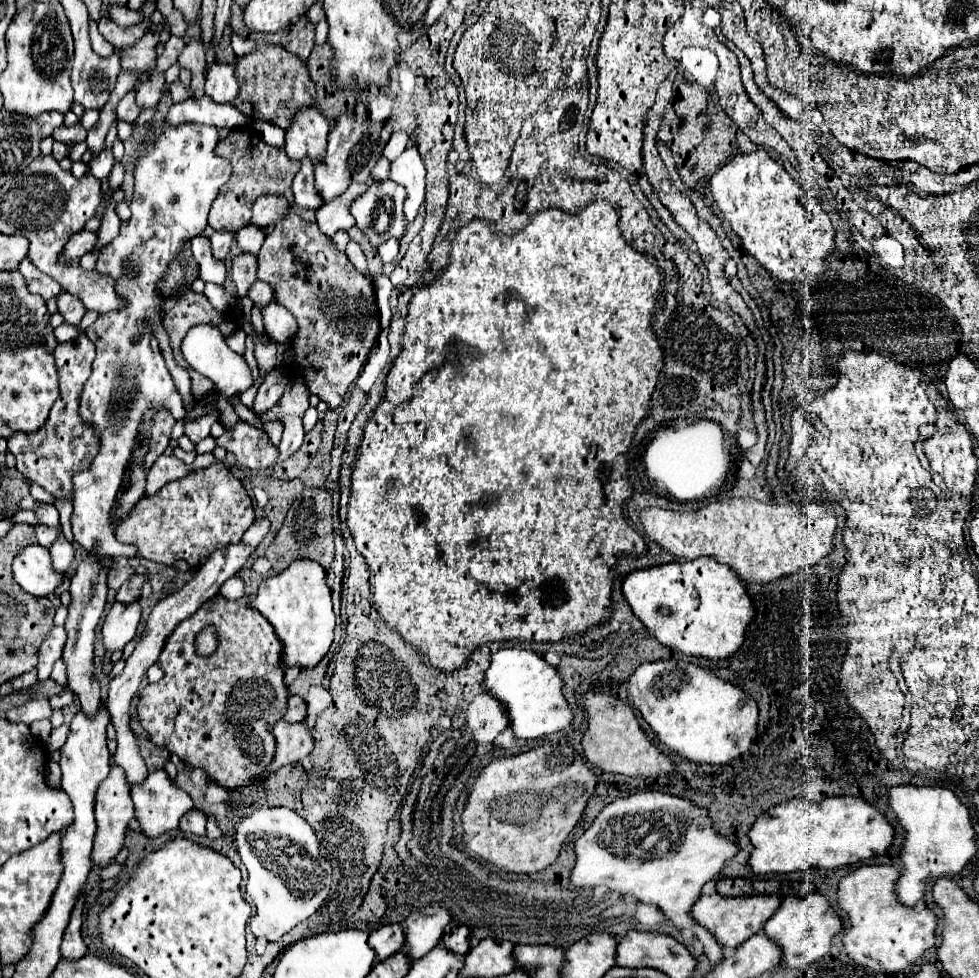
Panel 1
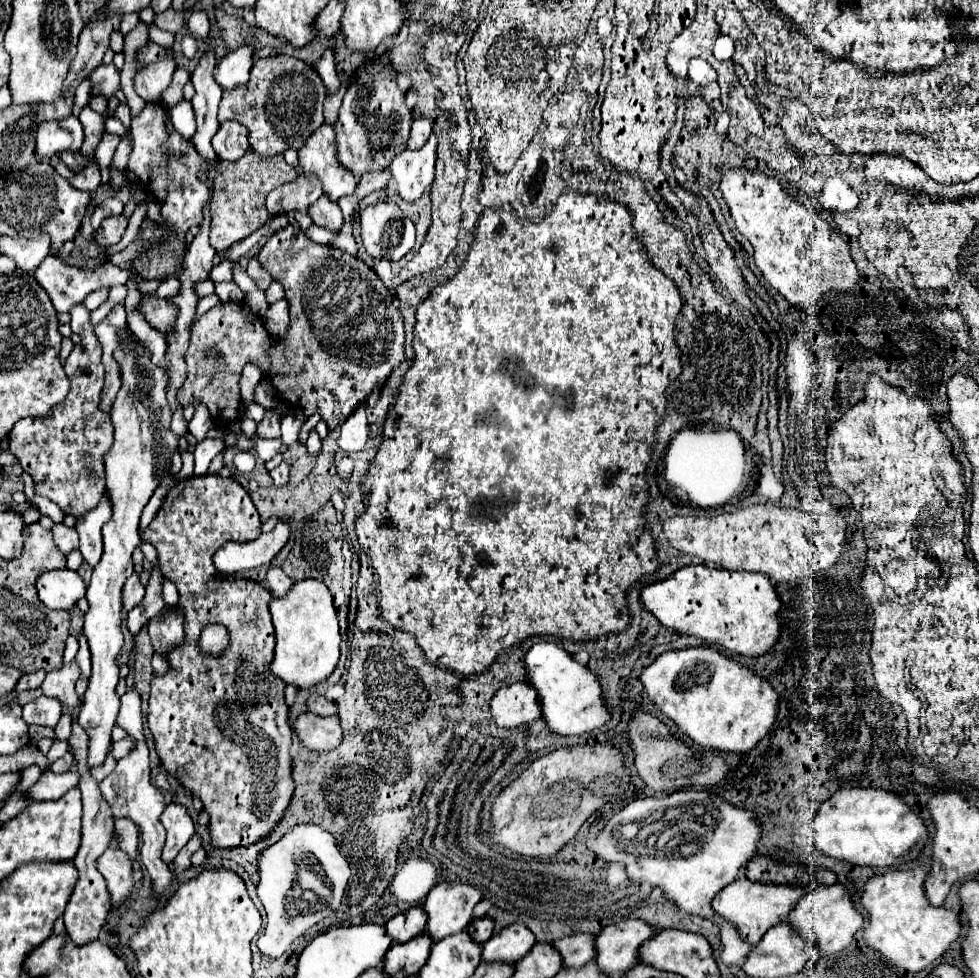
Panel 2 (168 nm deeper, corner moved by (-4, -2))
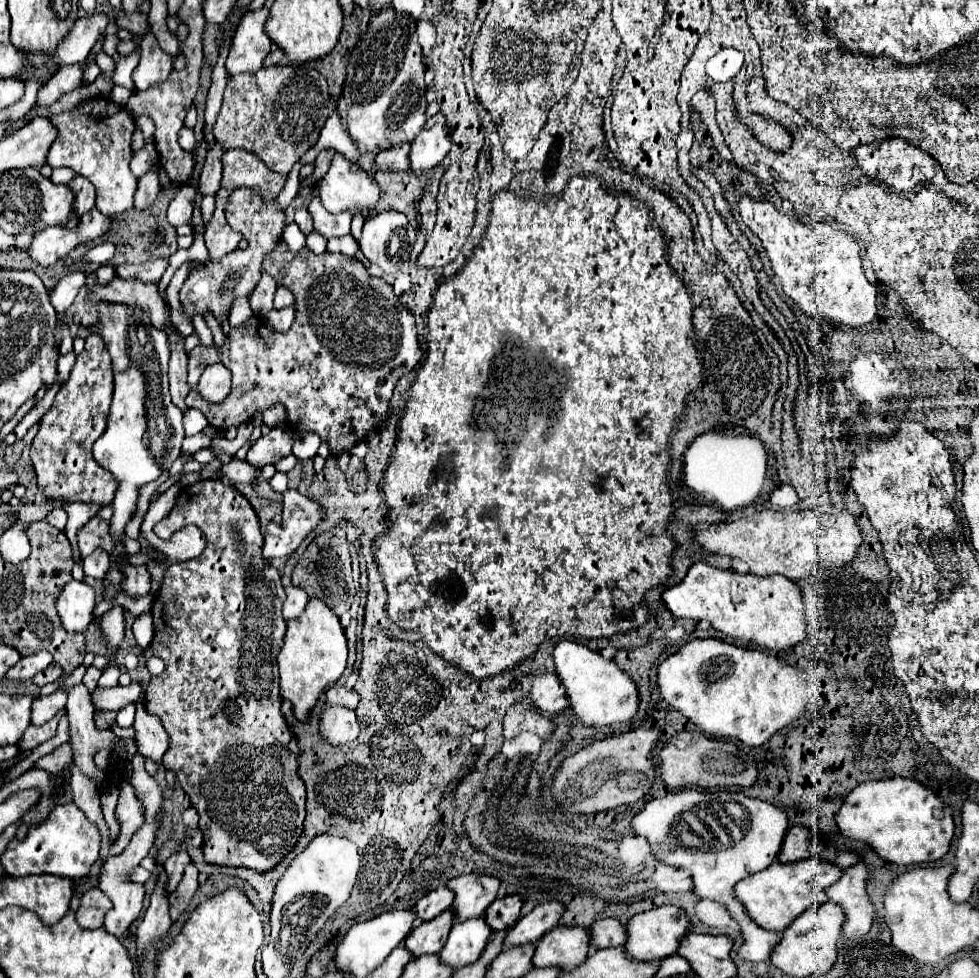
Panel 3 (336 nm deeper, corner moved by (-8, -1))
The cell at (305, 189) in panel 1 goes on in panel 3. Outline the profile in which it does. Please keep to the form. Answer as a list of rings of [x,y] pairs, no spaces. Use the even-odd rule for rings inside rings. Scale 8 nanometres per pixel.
[[[312,199],[310,205],[308,205],[308,211],[312,213],[312,219],[314,219],[314,229],[324,237],[324,239],[330,239],[330,237],[344,237],[350,233],[350,221],[352,221],[352,215],[350,213],[338,213],[338,215],[332,215],[324,209],[324,205],[320,205],[320,199]]]

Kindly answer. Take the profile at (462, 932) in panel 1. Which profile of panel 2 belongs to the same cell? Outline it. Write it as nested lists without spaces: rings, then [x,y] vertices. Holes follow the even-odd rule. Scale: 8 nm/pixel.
[[[478,918],[470,922],[466,932],[470,934],[470,938],[474,938],[476,944],[484,944],[492,936],[492,930],[494,930],[494,922],[490,918]]]

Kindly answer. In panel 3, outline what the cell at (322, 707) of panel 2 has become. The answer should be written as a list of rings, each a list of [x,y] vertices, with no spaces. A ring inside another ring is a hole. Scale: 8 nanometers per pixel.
[[[332,687],[326,691],[326,705],[344,705],[348,709],[356,709],[360,697],[356,691],[342,687]]]

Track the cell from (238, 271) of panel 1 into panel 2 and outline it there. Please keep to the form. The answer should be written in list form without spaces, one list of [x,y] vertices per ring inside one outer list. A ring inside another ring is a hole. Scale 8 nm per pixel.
[[[250,258],[250,260],[248,260],[246,272],[248,272],[248,276],[256,282],[256,286],[258,286],[260,290],[266,290],[266,288],[270,286],[270,282],[272,282],[270,274],[260,266],[260,262],[258,262],[256,258]]]

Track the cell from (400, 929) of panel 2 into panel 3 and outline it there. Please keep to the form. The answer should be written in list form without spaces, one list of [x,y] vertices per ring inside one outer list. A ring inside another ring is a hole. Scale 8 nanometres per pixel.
[[[442,885],[442,887],[430,891],[428,895],[424,895],[416,903],[414,911],[418,913],[420,921],[430,921],[436,915],[440,915],[442,911],[446,911],[450,905],[452,905],[452,889],[448,889],[446,885]]]

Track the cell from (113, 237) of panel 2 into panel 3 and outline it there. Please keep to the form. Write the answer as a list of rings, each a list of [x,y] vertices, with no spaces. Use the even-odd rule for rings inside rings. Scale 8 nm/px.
[[[152,165],[140,179],[138,179],[138,189],[134,195],[134,207],[136,209],[146,209],[150,203],[156,199],[160,193],[160,177],[158,177],[158,165]]]

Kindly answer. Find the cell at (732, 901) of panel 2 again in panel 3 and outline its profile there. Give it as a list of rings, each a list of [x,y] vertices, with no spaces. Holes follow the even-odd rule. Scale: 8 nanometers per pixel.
[[[810,857],[808,861],[798,861],[792,865],[782,865],[774,861],[770,867],[742,879],[736,885],[736,897],[744,903],[748,915],[764,929],[784,931],[800,913],[824,903],[826,889],[842,877],[842,869],[820,857]]]

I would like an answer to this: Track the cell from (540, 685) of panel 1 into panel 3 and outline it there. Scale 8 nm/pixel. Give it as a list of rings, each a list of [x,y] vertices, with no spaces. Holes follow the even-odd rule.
[[[560,641],[554,649],[554,663],[558,677],[566,687],[570,707],[586,725],[604,727],[620,721],[630,721],[638,713],[638,687],[634,679],[616,665],[614,659],[604,659],[600,653],[576,641]]]

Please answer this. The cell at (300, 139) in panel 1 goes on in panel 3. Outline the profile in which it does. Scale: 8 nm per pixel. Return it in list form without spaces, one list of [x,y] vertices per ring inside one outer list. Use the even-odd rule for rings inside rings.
[[[336,153],[330,171],[320,181],[320,199],[330,213],[348,211],[366,217],[380,199],[380,187],[364,169]]]

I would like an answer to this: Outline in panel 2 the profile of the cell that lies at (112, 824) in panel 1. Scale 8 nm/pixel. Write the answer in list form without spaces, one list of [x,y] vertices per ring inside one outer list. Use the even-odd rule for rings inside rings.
[[[113,834],[108,850],[96,862],[98,872],[108,882],[108,892],[112,896],[112,904],[120,904],[130,896],[132,890],[132,864],[128,856],[118,848],[118,839]]]

